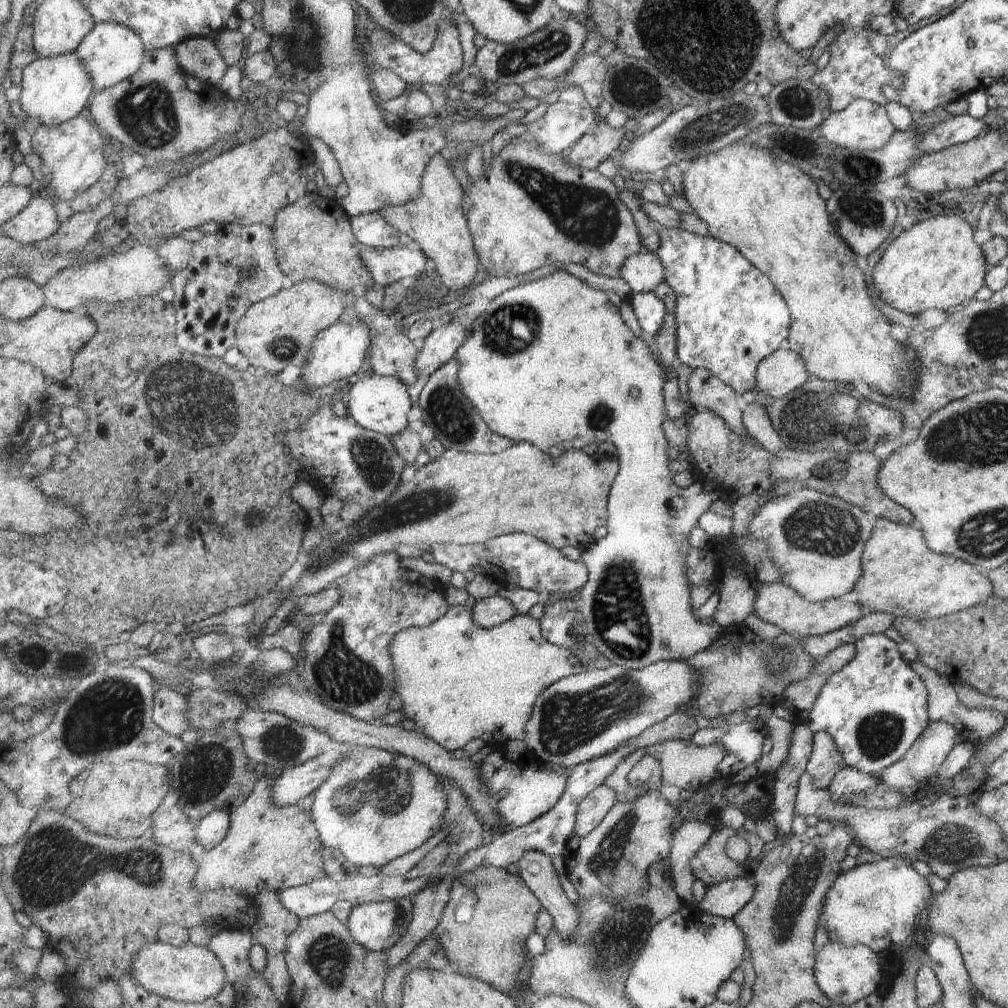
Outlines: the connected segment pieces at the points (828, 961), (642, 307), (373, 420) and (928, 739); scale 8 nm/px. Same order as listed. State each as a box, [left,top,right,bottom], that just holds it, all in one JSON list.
[[813,942,885,1006],[630,292,669,336],[346,374,412,437],[876,721,959,792]]

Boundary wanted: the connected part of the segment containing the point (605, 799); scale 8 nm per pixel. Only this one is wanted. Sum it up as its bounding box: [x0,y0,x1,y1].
[577,786,619,835]

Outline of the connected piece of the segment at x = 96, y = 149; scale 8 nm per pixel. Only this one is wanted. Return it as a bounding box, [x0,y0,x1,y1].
[33,113,109,203]

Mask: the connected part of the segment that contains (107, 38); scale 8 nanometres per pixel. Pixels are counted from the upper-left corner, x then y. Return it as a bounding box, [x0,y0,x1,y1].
[75,22,147,95]

